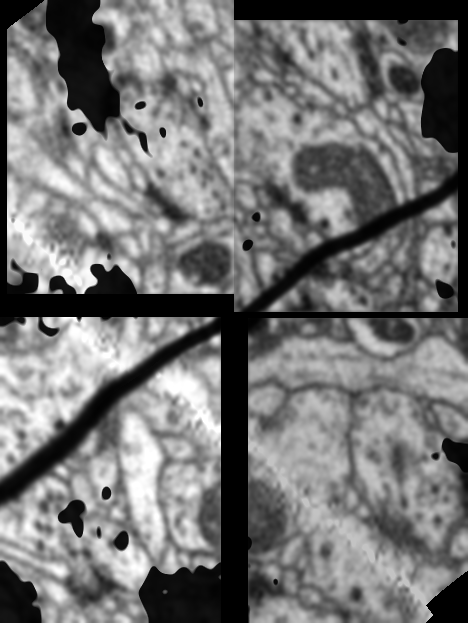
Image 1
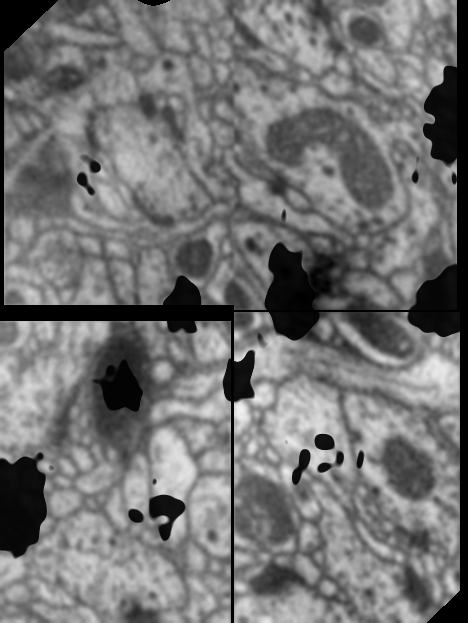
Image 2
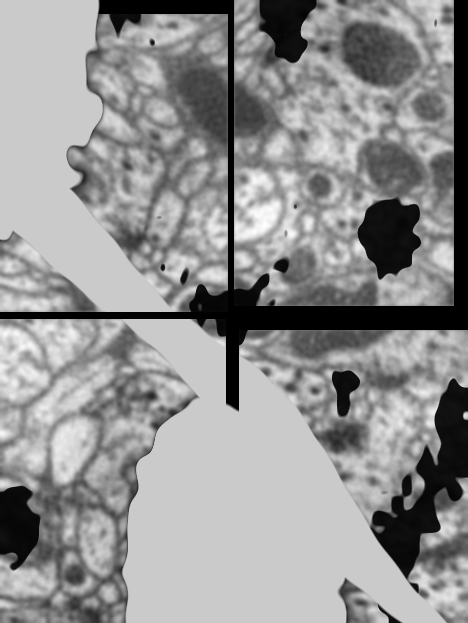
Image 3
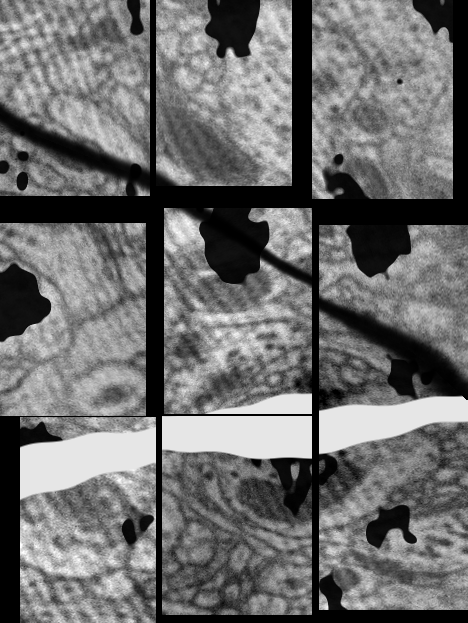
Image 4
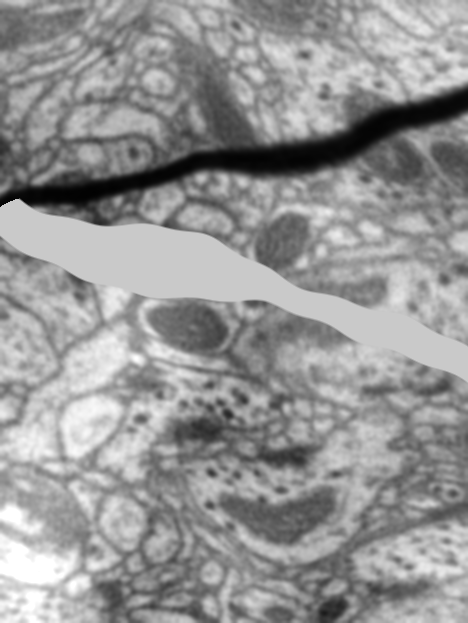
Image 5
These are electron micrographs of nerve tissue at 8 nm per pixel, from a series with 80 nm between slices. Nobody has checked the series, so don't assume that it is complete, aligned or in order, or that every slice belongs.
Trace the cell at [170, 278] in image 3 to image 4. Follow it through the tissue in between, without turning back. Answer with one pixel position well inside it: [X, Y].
[183, 234]

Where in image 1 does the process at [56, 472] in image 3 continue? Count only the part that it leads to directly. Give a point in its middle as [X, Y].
[386, 330]

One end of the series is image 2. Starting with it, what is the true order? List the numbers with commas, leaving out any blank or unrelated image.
2, 1, 4, 5, 3

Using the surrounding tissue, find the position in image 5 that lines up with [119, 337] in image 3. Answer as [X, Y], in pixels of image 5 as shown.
[117, 325]

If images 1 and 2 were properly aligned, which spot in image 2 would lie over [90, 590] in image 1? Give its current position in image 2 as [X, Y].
[126, 618]

